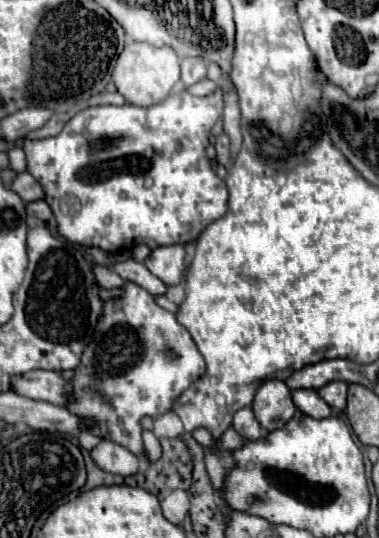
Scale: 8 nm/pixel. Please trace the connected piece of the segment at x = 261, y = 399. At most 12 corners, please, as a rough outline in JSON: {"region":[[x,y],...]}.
{"region":[[266,380],[252,410],[272,432],[294,416],[290,388]]}

